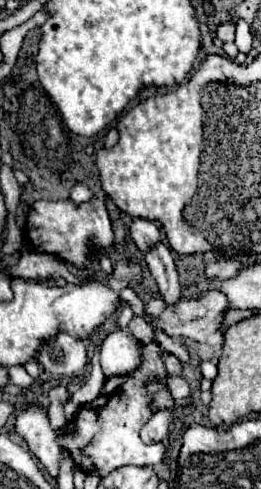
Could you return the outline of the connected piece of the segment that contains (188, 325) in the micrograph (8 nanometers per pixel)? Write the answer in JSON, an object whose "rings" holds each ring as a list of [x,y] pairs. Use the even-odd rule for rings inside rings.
{"rings":[[[123,290],[123,298],[127,298],[127,302],[131,304],[133,312],[137,316],[141,316],[151,326],[153,332],[155,330],[163,330],[171,338],[187,336],[187,338],[193,338],[197,342],[205,342],[205,338],[209,334],[213,334],[213,332],[217,332],[221,328],[223,312],[227,310],[227,298],[221,292],[215,292],[215,290],[209,290],[203,298],[197,298],[197,300],[181,300],[179,304],[165,308],[155,320],[145,312],[145,302],[141,298],[137,298],[137,292],[135,290]]]}

